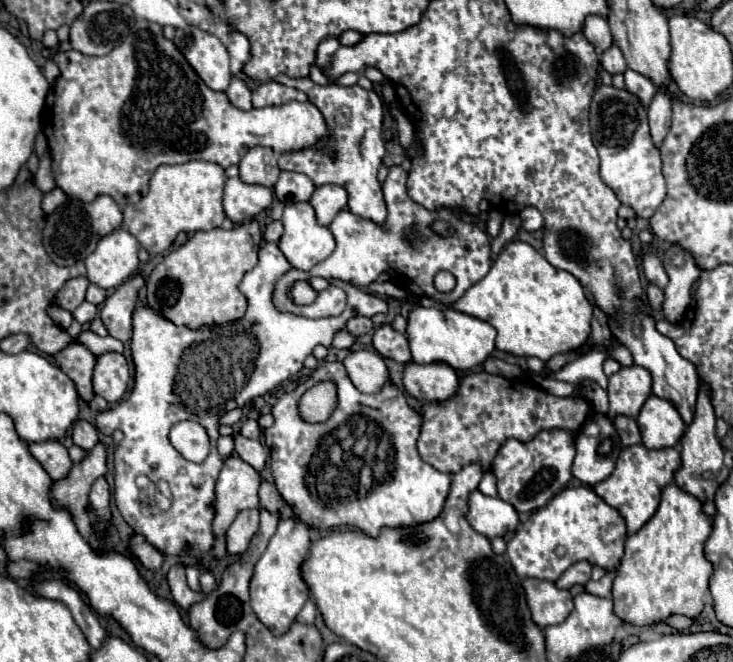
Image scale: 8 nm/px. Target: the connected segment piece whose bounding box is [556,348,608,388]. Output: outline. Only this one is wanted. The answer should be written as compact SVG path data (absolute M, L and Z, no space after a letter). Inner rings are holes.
M596 348L592 352L582 354L578 360L566 364L566 368L562 368L562 372L558 372L558 380L562 382L580 382L580 380L594 380L596 384L600 384L602 388L606 388L608 378L602 372L602 364L606 360L606 352L604 348Z

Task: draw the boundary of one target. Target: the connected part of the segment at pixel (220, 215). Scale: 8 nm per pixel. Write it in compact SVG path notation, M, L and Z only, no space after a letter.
M192 160L176 166L160 166L152 180L148 194L138 204L124 206L122 226L136 236L136 240L150 252L150 256L164 254L180 232L212 230L222 226L226 214L222 208L226 174L220 164L206 160Z

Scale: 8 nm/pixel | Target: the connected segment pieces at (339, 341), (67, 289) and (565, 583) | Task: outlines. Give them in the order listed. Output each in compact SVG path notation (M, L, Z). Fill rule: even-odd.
M342 328L342 330L338 330L338 332L334 334L332 346L334 346L334 348L352 348L354 342L356 342L356 336L350 334L346 328Z
M80 276L80 278L74 278L74 280L68 280L62 288L62 292L58 292L56 296L56 304L68 312L74 312L82 302L84 302L84 294L86 294L86 288L90 286L90 280L86 276Z
M582 560L582 562L576 562L572 564L562 576L560 580L556 582L558 588L570 588L574 584L586 584L590 580L590 574L592 574L592 564Z

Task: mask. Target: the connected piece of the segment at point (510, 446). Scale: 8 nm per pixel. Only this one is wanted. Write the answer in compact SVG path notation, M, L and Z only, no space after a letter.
M566 430L540 432L530 442L508 440L494 458L492 472L498 480L498 496L510 502L518 512L532 512L548 504L568 480L572 478L570 468L574 460L574 434Z

